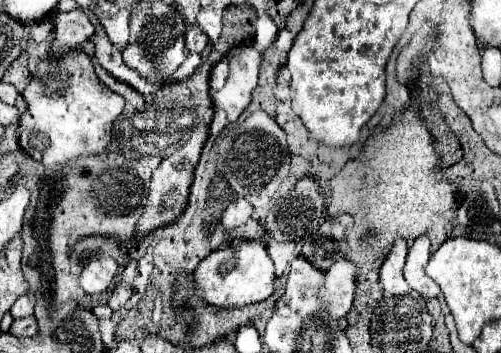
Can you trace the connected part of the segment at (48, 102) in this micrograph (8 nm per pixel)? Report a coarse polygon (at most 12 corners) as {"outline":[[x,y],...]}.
{"outline":[[82,50],[48,56],[18,142],[46,168],[104,152],[124,98]]}

